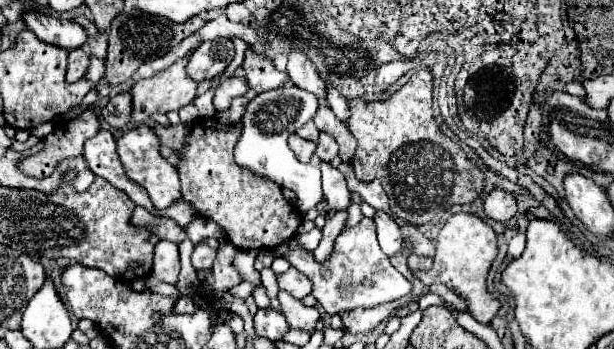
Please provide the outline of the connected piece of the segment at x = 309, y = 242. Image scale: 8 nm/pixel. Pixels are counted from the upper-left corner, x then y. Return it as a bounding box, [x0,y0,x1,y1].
[297,229,322,252]

